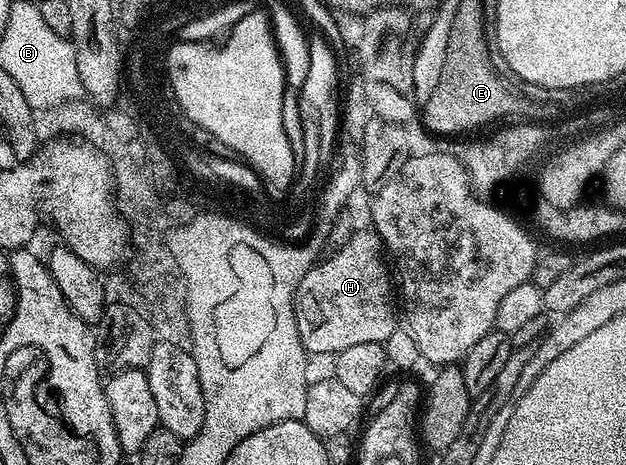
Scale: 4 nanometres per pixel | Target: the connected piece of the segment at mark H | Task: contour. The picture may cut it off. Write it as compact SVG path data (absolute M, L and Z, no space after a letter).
M357 230L354 237L346 245L331 252L332 255L328 259L326 257L313 264L313 267L299 282L293 303L299 337L309 354L329 353L329 355L335 355L342 349L362 345L363 342L383 343L398 326L392 297L394 283L393 280L392 283L390 281L392 275L386 260L384 246L376 232L367 230Z

